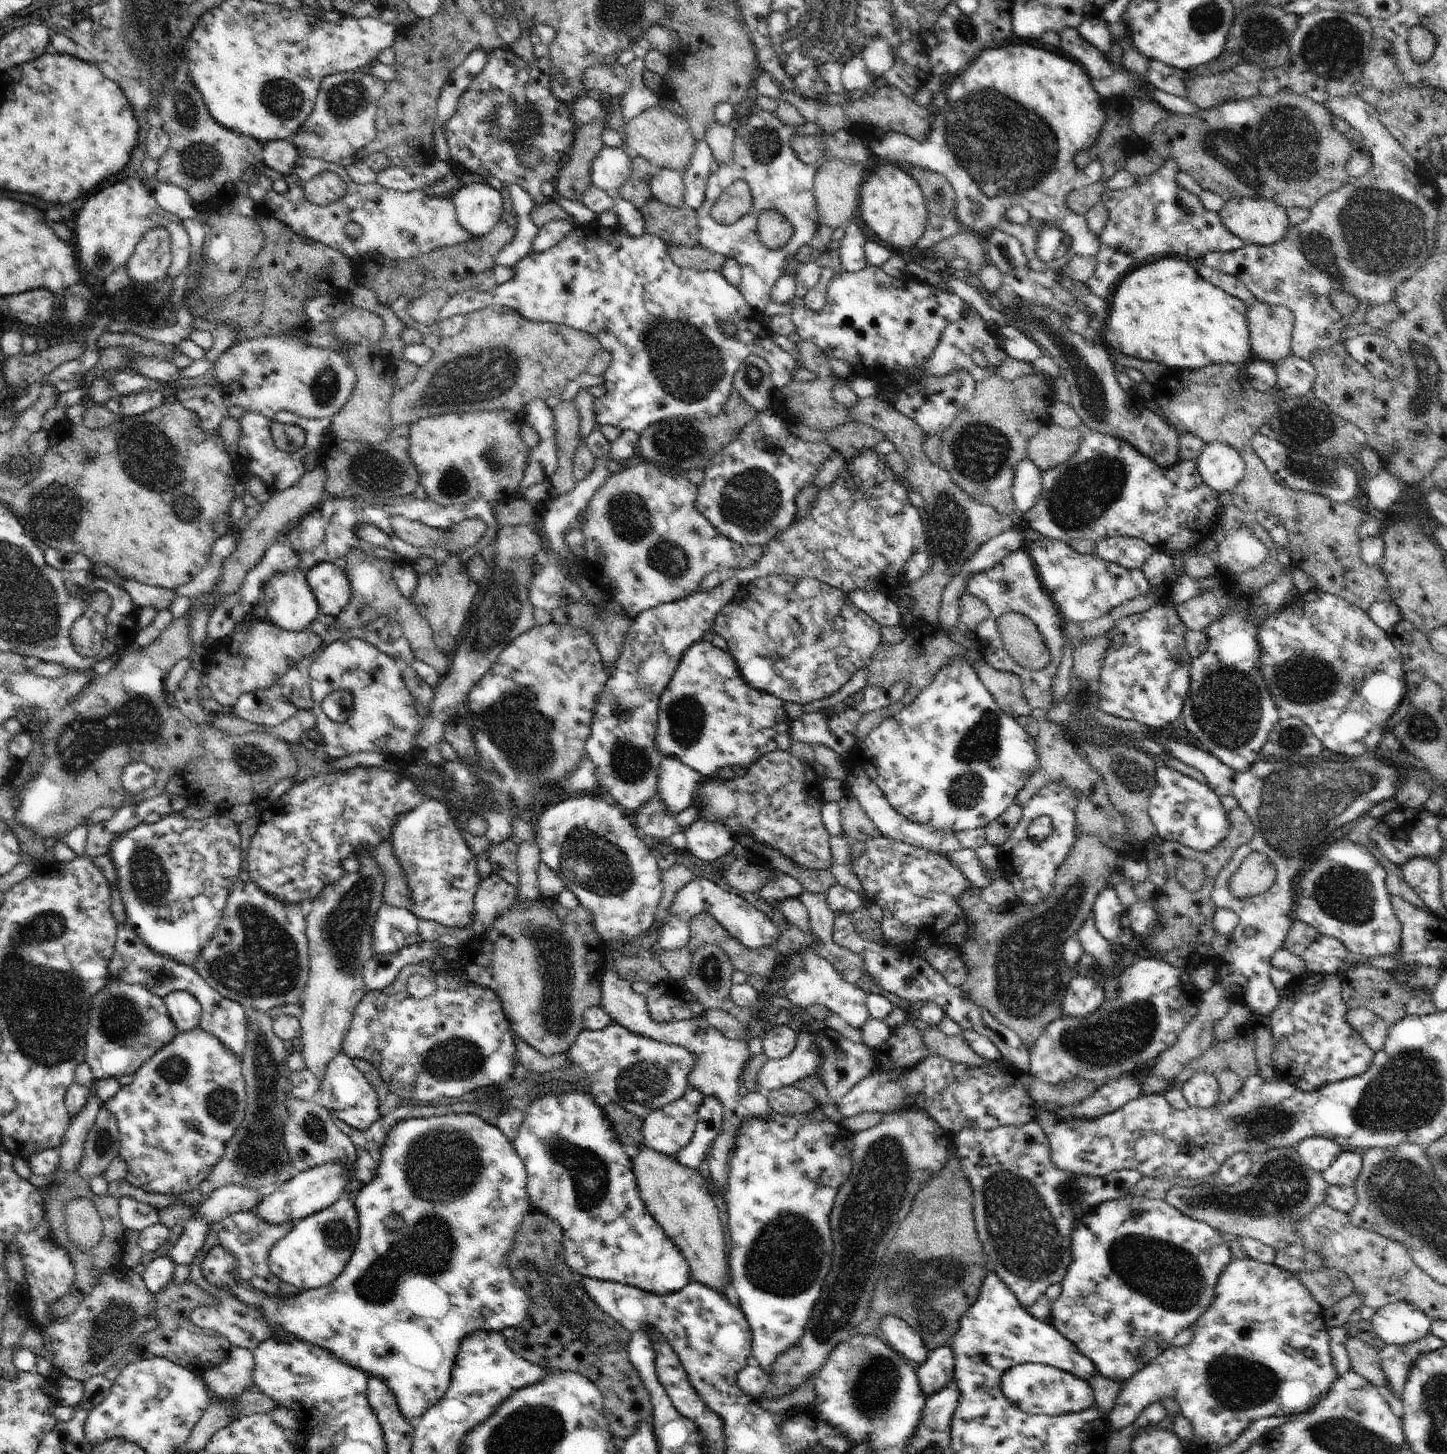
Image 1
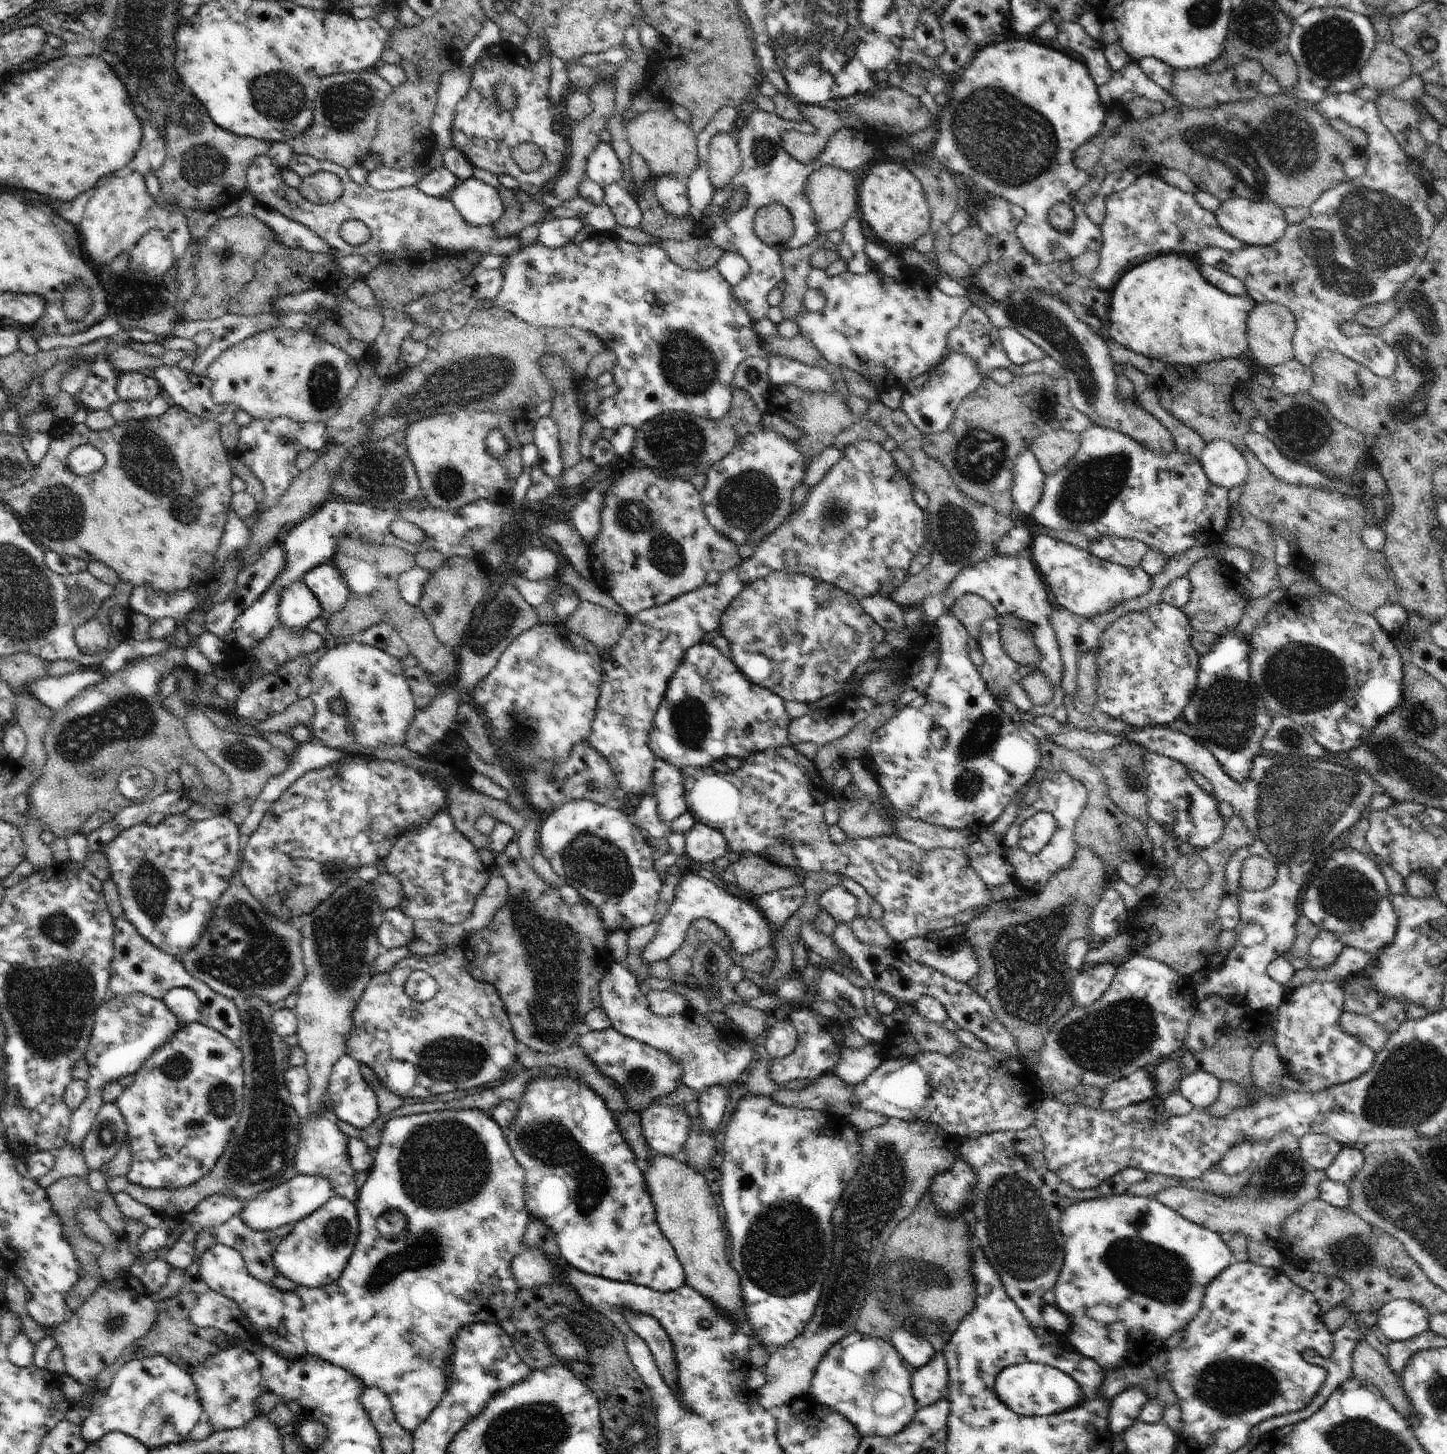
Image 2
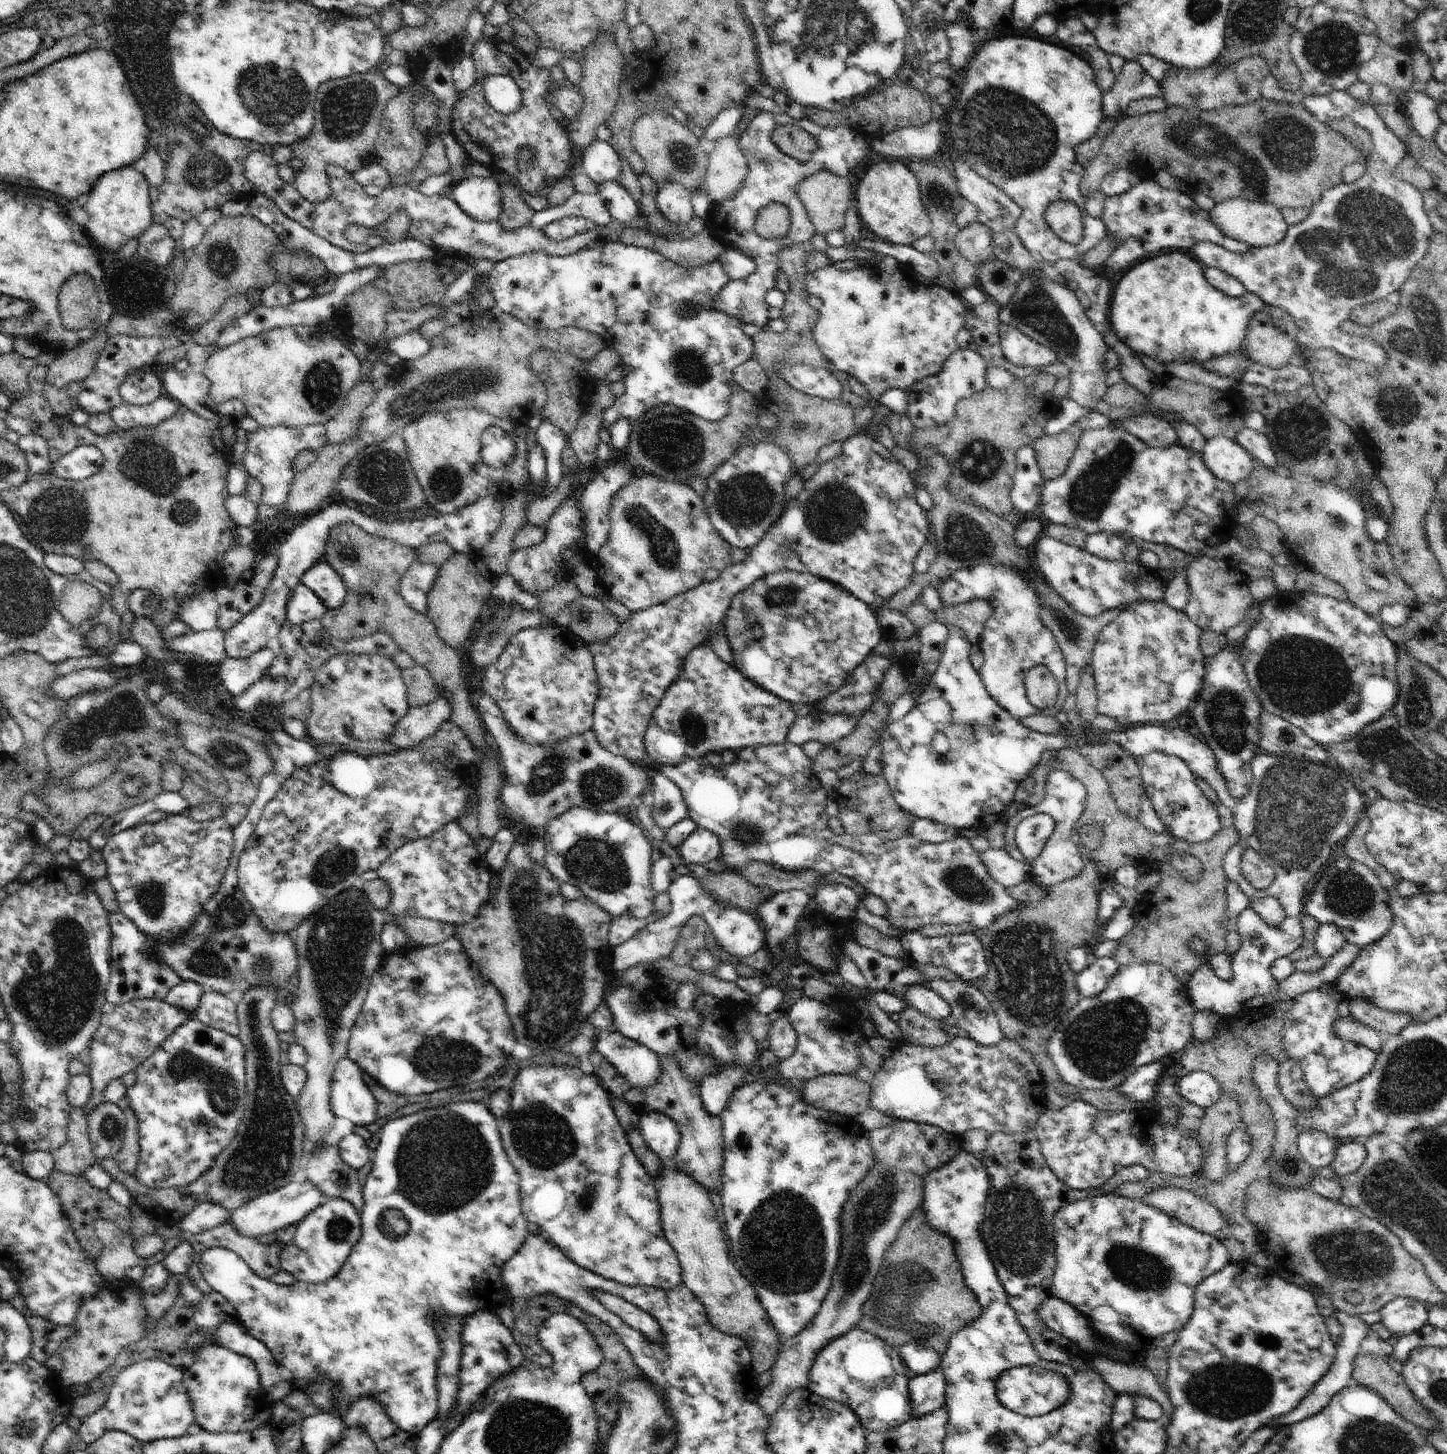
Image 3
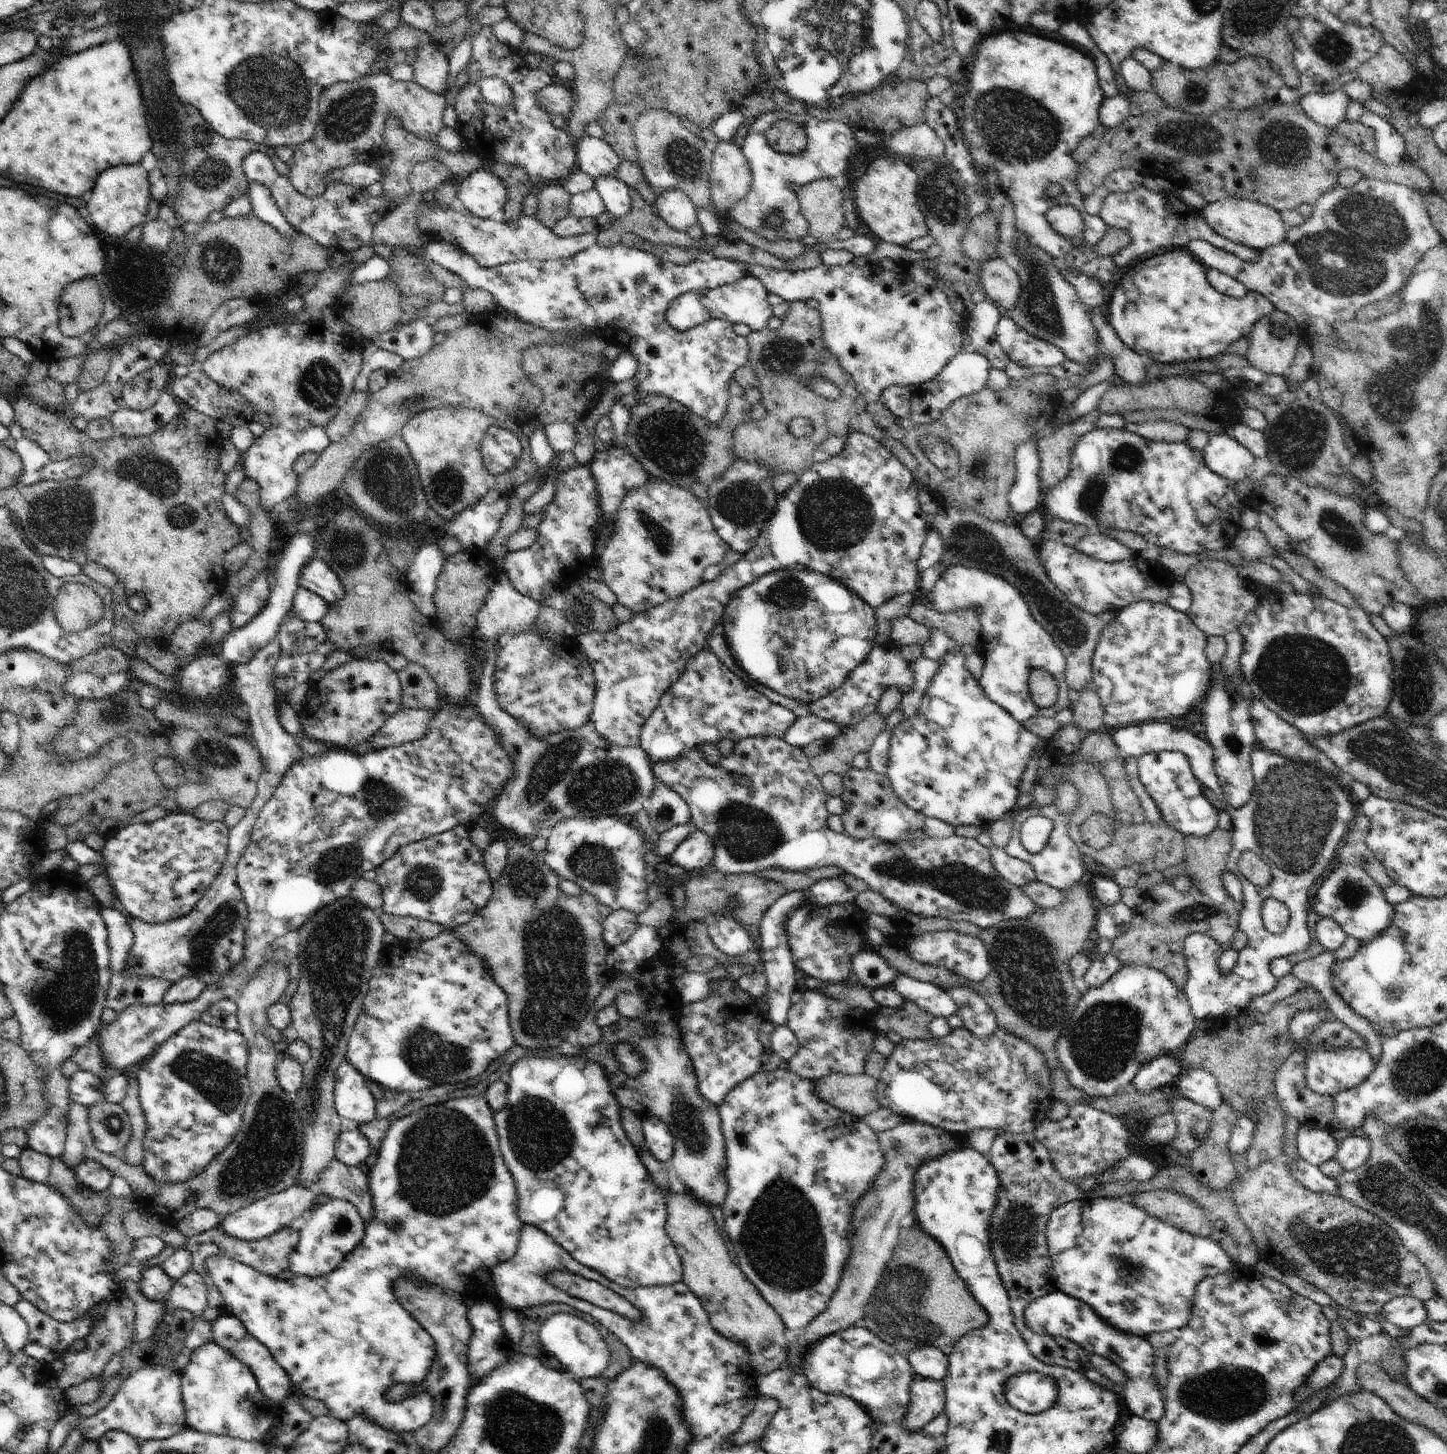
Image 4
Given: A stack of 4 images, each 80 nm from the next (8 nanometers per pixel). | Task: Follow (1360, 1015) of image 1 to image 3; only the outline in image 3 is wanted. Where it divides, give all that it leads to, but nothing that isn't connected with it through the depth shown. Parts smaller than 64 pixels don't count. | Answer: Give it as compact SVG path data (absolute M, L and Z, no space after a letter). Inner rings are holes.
M1340 1016L1333 1022L1333 1030L1336 1035L1345 1041L1352 1041L1364 1045L1366 1048L1378 1053L1383 1045L1385 1035L1377 1030L1363 1025L1352 1019L1345 1019Z

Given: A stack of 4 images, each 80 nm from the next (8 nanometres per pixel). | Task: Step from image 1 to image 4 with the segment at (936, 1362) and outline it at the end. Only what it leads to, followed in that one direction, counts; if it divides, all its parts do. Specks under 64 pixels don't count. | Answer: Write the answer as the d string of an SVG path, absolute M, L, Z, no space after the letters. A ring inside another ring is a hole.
M918 1378L911 1384L908 1410L900 1423L907 1431L919 1431L944 1410L945 1384Z

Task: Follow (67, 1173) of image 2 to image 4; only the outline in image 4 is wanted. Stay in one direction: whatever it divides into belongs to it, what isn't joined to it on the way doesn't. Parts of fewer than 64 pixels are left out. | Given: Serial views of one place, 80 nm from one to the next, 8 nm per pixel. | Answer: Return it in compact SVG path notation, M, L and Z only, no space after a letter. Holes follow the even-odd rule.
M278 947L272 951L270 958L263 963L257 970L256 976L253 976L245 987L240 991L237 1004L237 1017L239 1022L239 1031L246 1039L249 1046L249 1059L247 1064L247 1075L251 1084L251 1095L247 1102L244 1114L242 1128L234 1137L234 1140L220 1153L198 1176L191 1178L183 1183L162 1184L157 1183L144 1169L143 1164L134 1166L129 1162L118 1158L115 1154L109 1155L103 1153L94 1146L94 1139L91 1136L89 1127L89 1107L82 1106L70 1100L69 1110L67 1112L68 1126L67 1139L63 1148L62 1158L67 1167L72 1170L77 1167L84 1159L92 1159L99 1162L102 1167L111 1170L112 1174L125 1178L131 1186L131 1192L136 1196L136 1202L142 1208L156 1213L160 1218L169 1224L175 1224L185 1216L196 1212L198 1209L210 1209L217 1215L229 1215L241 1208L250 1206L263 1198L282 1191L288 1190L295 1184L297 1175L300 1172L302 1157L303 1157L303 1124L299 1117L299 1112L296 1110L294 1098L288 1094L278 1082L276 1078L277 1063L281 1059L281 1055L274 1049L274 1043L264 1035L264 1029L269 1022L266 1016L267 1008L278 1001L280 996L283 996L287 990L290 981L288 965L290 964L286 958L285 947Z

